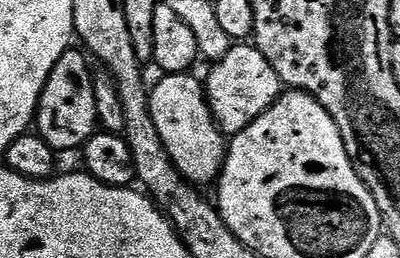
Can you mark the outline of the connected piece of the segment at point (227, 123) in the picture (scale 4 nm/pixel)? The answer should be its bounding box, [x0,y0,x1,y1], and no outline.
[206,42,282,137]

